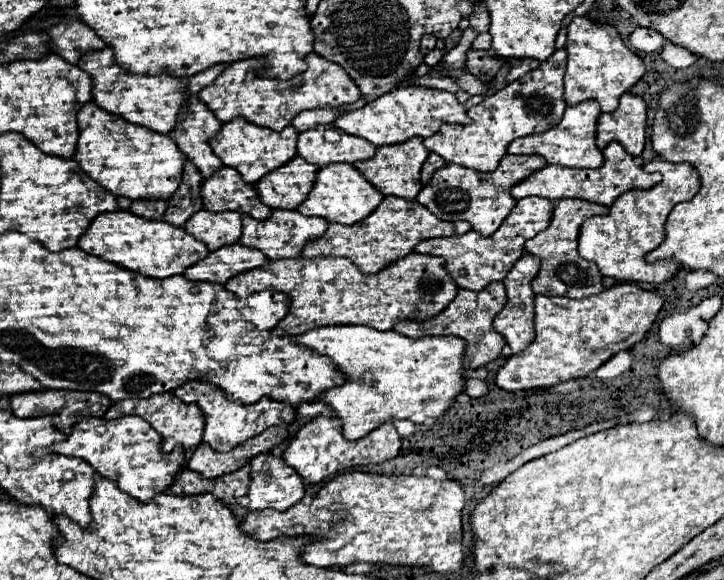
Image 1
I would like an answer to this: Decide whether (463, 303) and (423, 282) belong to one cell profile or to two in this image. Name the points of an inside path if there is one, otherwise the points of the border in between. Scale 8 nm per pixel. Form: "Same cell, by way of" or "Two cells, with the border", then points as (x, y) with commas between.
Two cells, with the border (394, 329), (396, 324), (404, 320), (423, 322), (434, 318), (434, 316), (440, 314), (446, 306), (449, 306), (454, 301), (459, 289)

